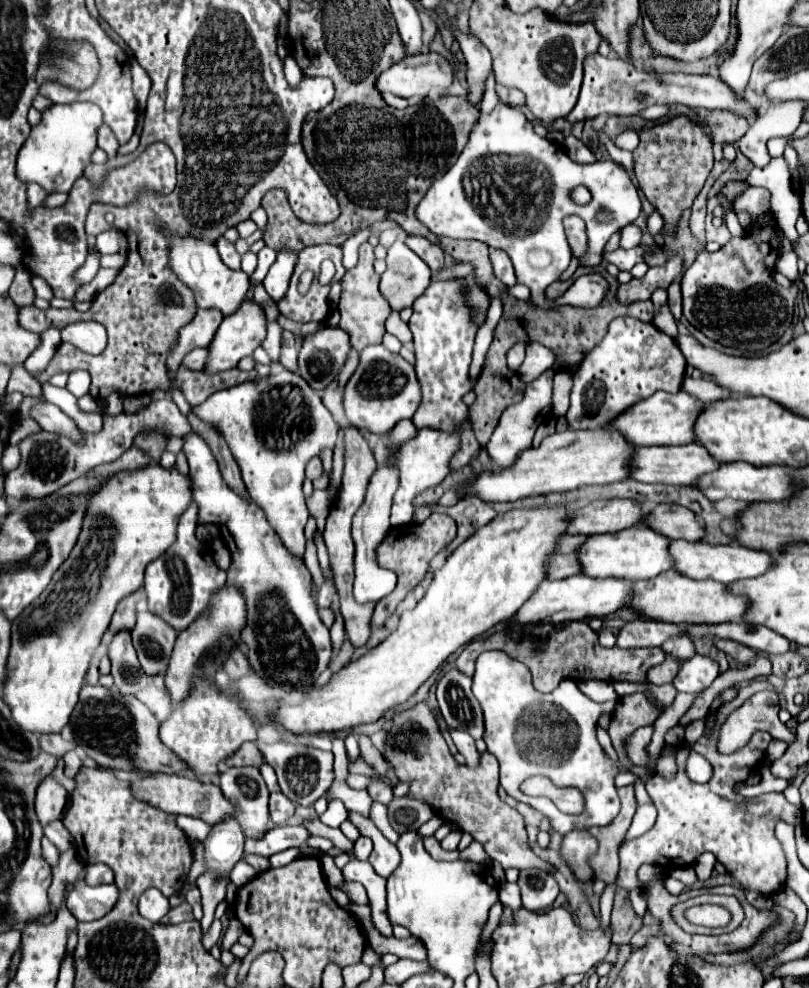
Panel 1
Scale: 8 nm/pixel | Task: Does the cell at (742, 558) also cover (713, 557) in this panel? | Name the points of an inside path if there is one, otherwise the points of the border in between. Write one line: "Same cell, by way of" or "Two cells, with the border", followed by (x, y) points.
Same cell, by way of (728, 551)

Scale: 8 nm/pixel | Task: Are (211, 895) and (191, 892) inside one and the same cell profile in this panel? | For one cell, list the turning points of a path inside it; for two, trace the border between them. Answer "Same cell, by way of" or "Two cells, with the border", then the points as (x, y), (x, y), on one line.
Two cells, with the border (195, 886), (200, 890), (201, 893), (203, 917), (200, 921)

